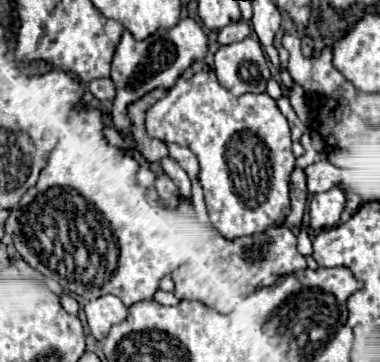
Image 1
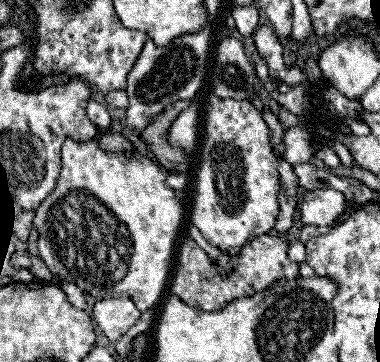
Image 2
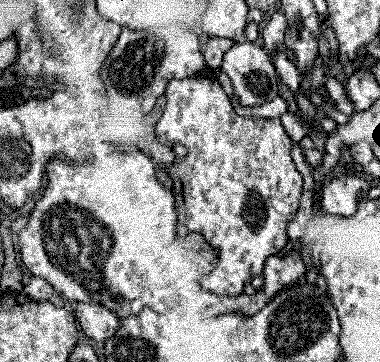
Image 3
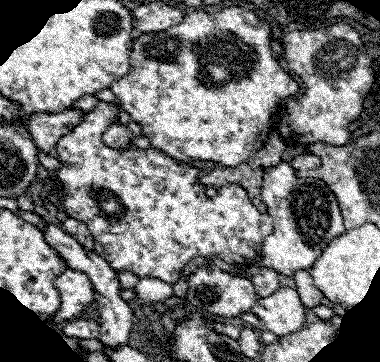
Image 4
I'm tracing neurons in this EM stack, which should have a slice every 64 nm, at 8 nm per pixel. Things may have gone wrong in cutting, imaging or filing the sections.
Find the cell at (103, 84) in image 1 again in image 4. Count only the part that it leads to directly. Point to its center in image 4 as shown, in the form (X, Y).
(306, 161)

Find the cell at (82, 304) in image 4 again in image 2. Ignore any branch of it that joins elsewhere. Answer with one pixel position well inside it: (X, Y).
(323, 206)

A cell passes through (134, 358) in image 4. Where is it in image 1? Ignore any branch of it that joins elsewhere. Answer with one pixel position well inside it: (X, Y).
(373, 55)

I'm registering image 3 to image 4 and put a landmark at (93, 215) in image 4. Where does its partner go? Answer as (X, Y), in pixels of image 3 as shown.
(276, 226)

